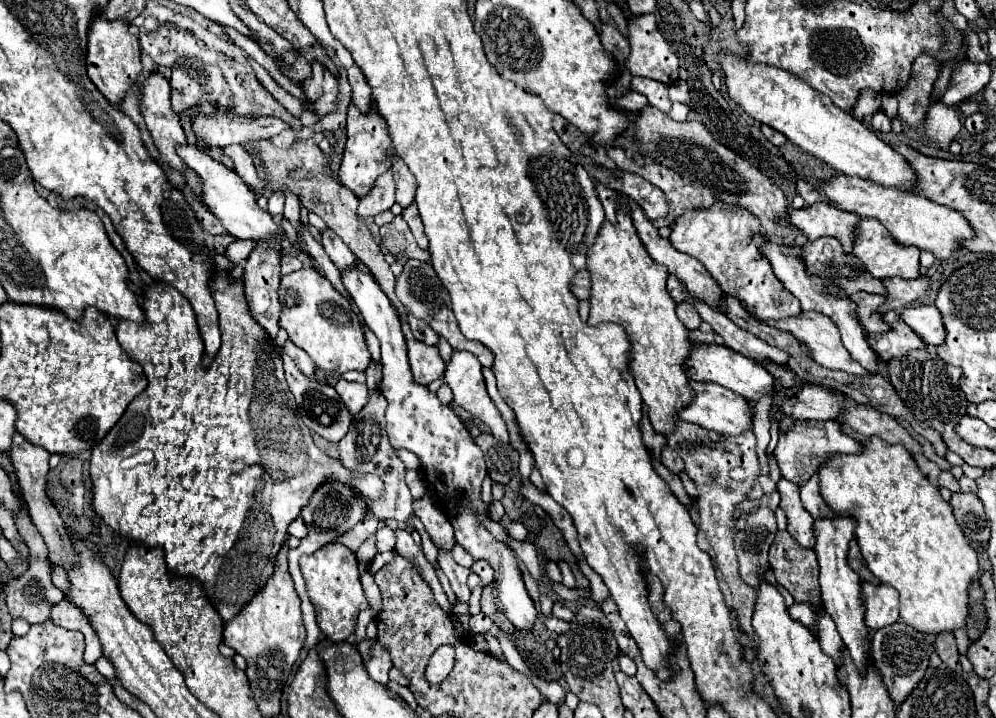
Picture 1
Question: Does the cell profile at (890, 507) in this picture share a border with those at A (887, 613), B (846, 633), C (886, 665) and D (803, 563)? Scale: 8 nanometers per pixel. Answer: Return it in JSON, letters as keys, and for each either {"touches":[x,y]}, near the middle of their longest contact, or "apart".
{"A":{"touches":[898,595]},"B":{"touches":[852,517]},"C":{"touches":[914,628]},"D":"apart"}

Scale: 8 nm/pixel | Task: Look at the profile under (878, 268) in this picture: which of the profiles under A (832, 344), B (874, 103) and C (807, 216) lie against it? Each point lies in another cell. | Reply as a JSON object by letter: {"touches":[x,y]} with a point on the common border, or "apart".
{"A":"apart","B":"apart","C":{"touches":[853,235]}}

